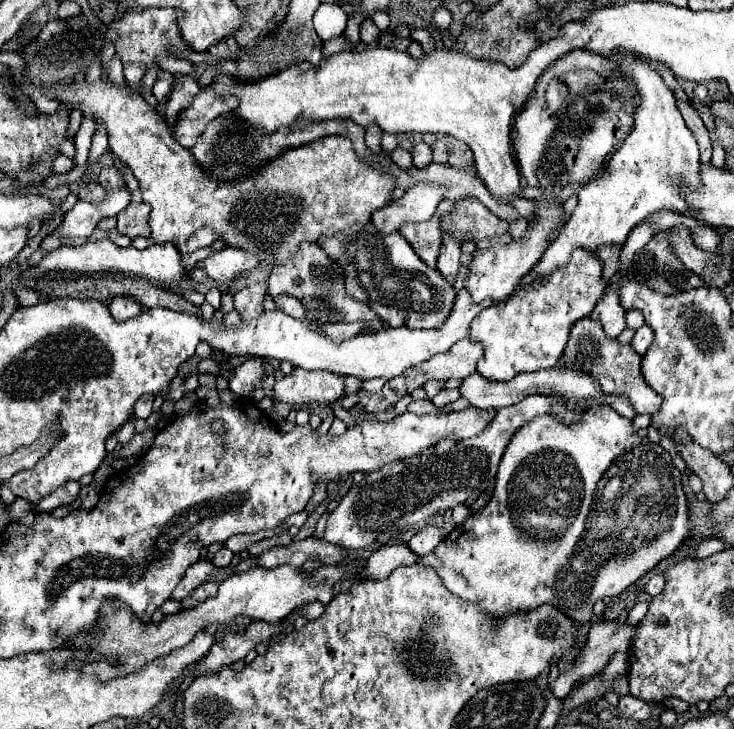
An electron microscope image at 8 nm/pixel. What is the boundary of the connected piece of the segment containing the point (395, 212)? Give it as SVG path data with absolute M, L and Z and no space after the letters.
M421 182L409 188L403 194L403 198L393 200L387 206L375 210L371 216L371 224L383 234L397 232L403 224L429 220L435 214L435 208L441 200L443 188L439 184Z

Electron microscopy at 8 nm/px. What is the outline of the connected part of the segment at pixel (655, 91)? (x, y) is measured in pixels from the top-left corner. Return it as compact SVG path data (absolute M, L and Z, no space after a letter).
M623 56L619 66L627 76L631 76L641 96L641 104L635 112L633 132L613 154L607 170L581 186L579 204L569 222L563 226L557 240L549 244L535 270L523 276L519 288L529 288L533 282L547 278L553 270L565 268L575 248L595 252L603 246L623 244L629 230L637 222L645 220L651 212L667 210L685 216L691 214L691 208L687 208L683 200L683 192L687 188L699 188L699 148L683 122L675 96L665 86L661 76L649 66L649 62L635 56Z

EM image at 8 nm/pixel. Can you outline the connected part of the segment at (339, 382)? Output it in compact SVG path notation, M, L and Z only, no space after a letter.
M295 368L293 374L275 382L273 400L283 402L293 410L305 404L331 404L343 394L343 376L327 370Z

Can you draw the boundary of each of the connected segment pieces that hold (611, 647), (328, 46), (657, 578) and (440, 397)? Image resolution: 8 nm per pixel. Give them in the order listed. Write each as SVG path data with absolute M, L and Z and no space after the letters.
M599 620L591 626L589 630L589 638L587 638L587 644L581 652L581 656L573 662L573 666L569 670L565 670L563 674L559 674L559 678L553 682L553 694L557 698L567 698L569 692L573 690L573 684L581 678L587 678L587 676L595 676L599 674L605 664L617 654L617 652L627 652L635 640L635 632L637 632L637 626L629 624L629 622L623 622L619 624L617 620Z
M337 36L337 38L331 38L323 44L323 56L333 56L337 52L343 52L347 50L349 46L353 46L345 36Z
M655 574L655 576L647 582L647 586L645 586L645 590L647 590L651 596L657 596L663 588L665 588L665 576L663 576L663 574Z
M443 388L443 390L433 398L433 404L435 404L435 406L445 406L445 404L457 400L457 398L459 398L459 392L457 392L457 390L447 390L447 388Z

